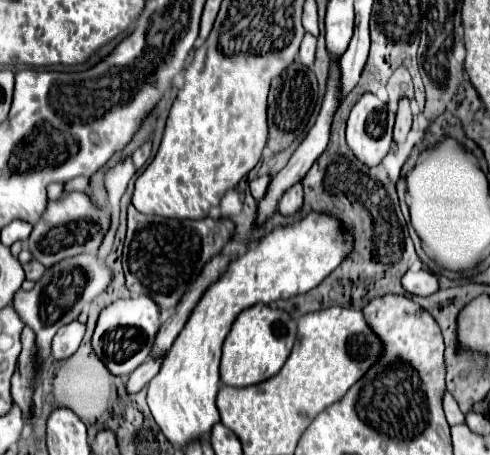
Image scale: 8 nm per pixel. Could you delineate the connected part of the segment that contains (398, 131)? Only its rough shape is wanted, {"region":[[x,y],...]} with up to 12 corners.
{"region":[[400,100],[393,129],[394,141],[402,144],[412,128],[410,102]]}

